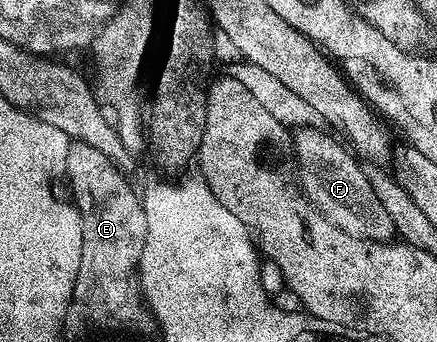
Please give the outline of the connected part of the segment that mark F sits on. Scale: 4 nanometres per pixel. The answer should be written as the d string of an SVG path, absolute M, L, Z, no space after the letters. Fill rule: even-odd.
M301 129L292 136L291 151L295 156L297 178L301 180L301 188L304 189L309 202L325 216L326 219L343 229L348 235L354 235L360 239L374 239L377 243L383 243L394 238L395 232L391 217L384 211L383 205L377 199L374 184L361 172L362 164L346 148L340 147L324 130Z

